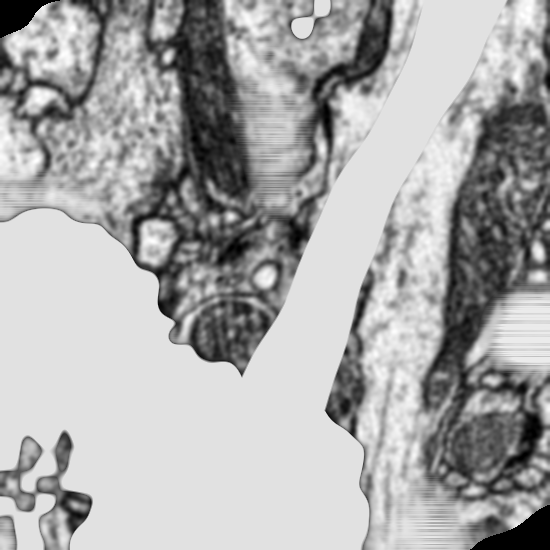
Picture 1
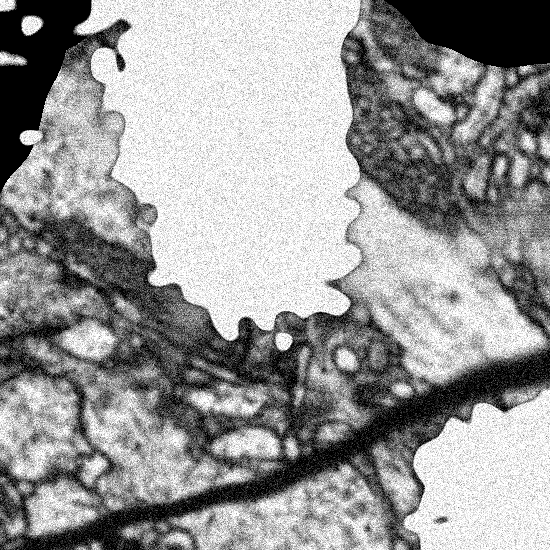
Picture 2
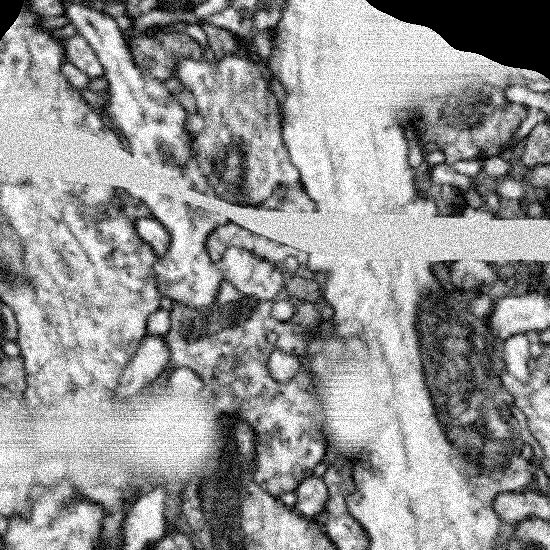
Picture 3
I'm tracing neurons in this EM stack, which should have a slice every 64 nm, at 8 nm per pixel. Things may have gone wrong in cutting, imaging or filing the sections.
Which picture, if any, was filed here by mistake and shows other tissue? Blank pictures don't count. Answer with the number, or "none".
none

